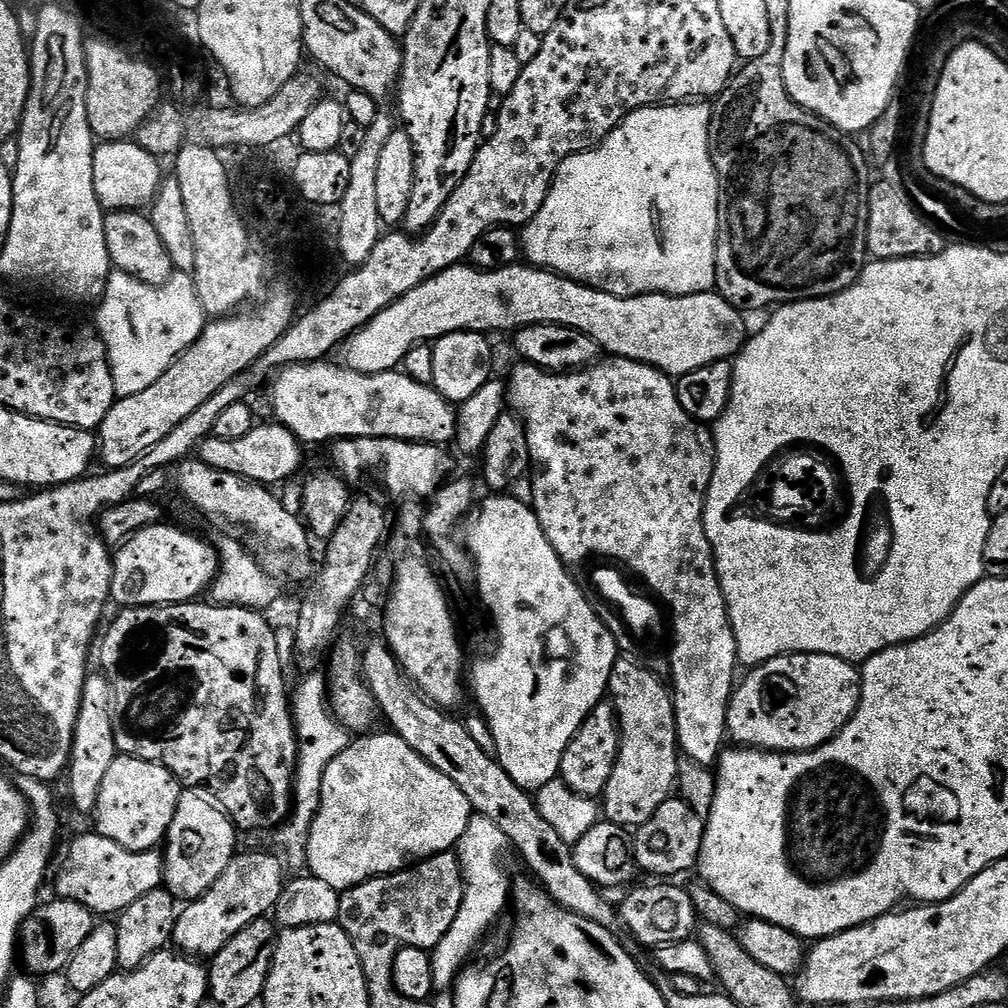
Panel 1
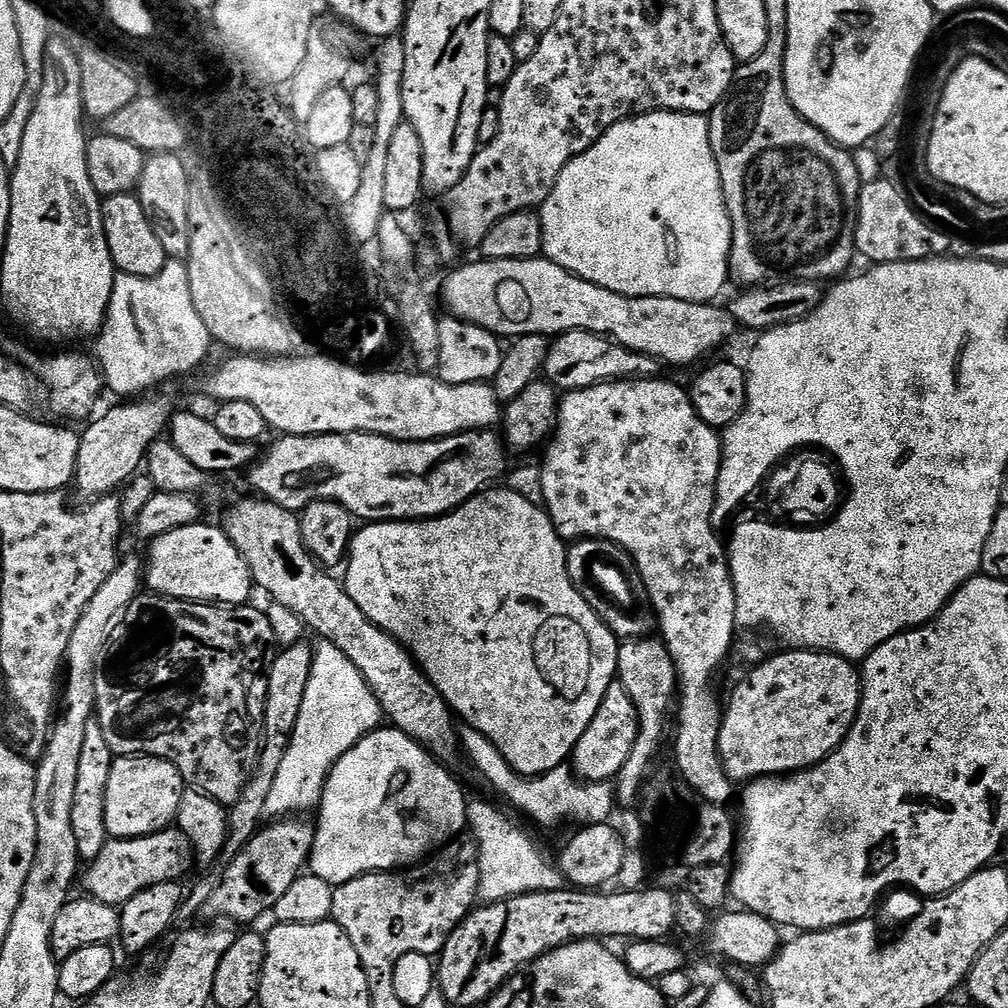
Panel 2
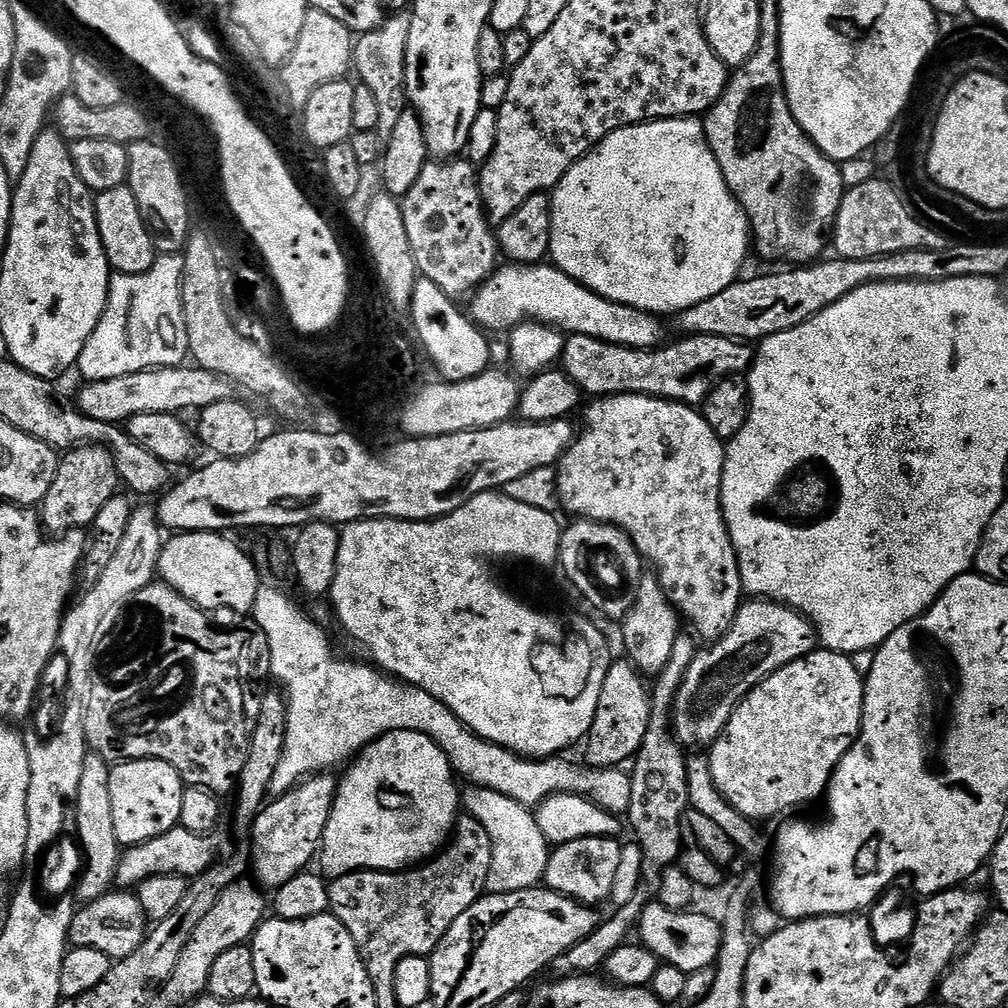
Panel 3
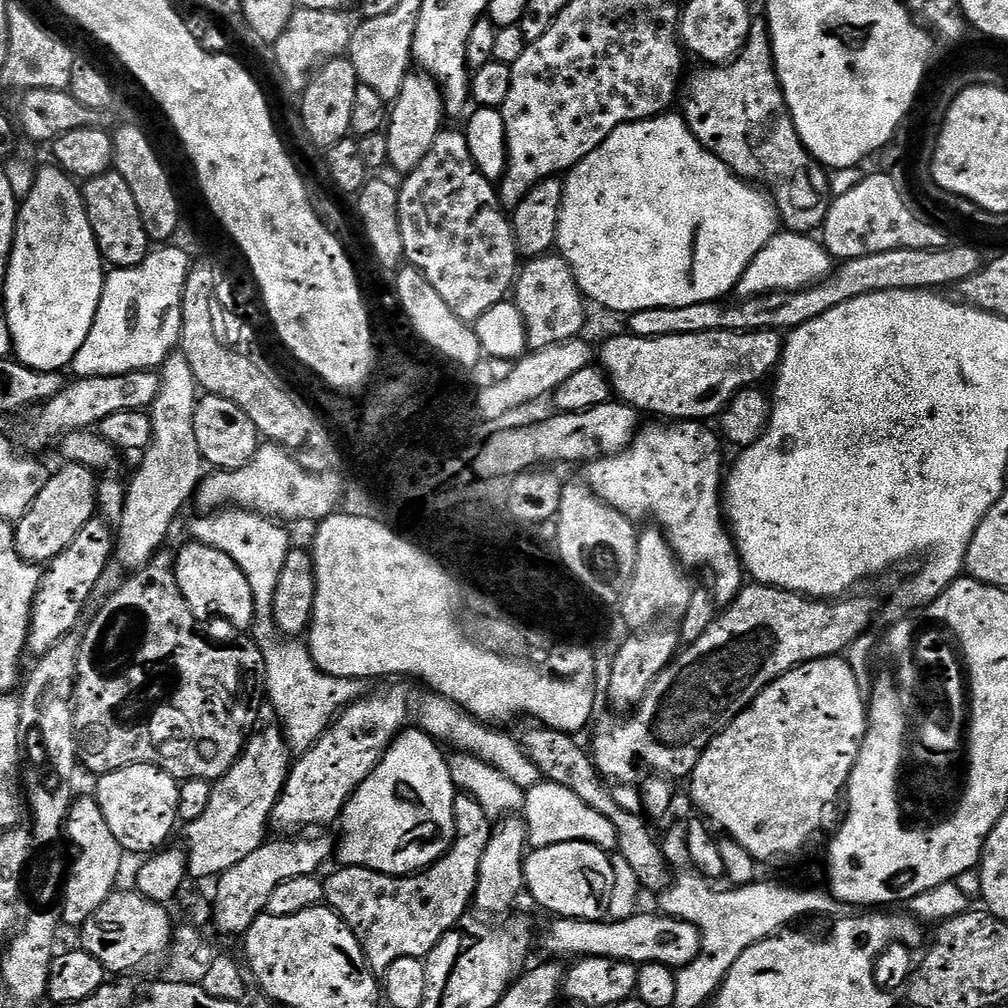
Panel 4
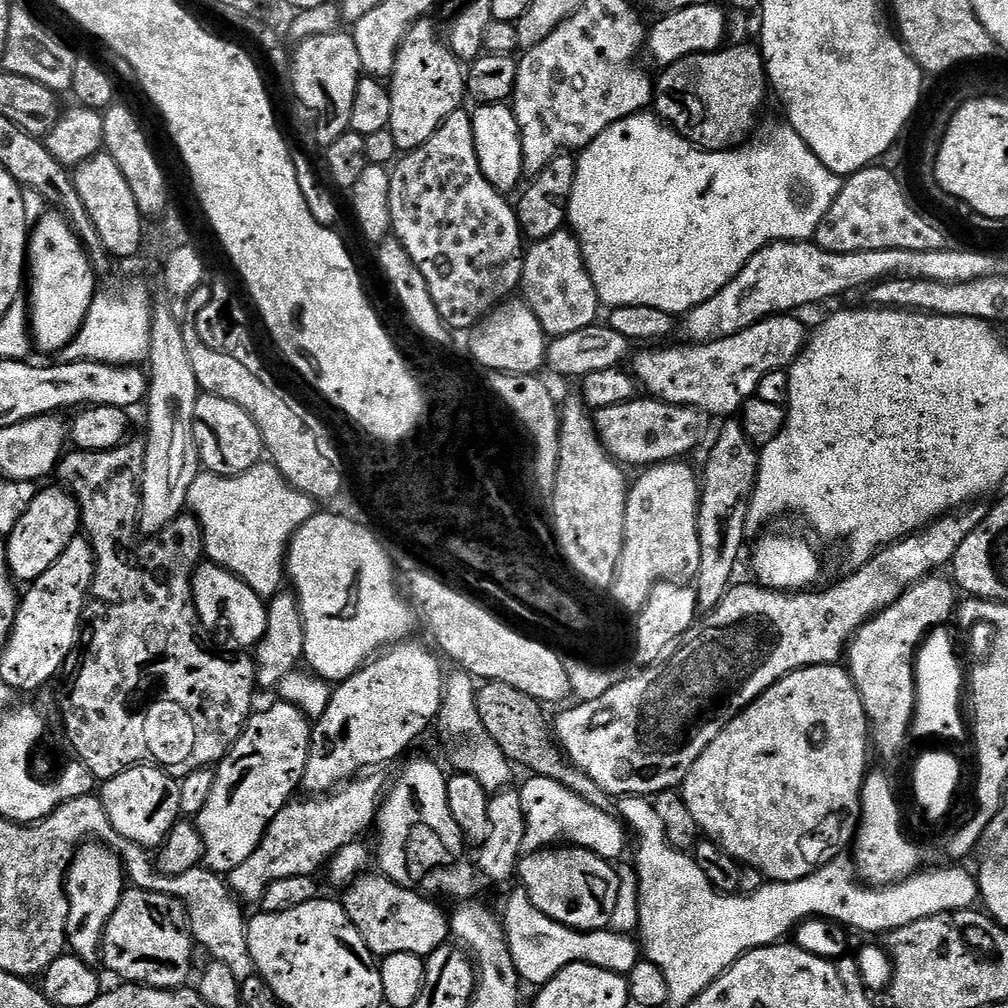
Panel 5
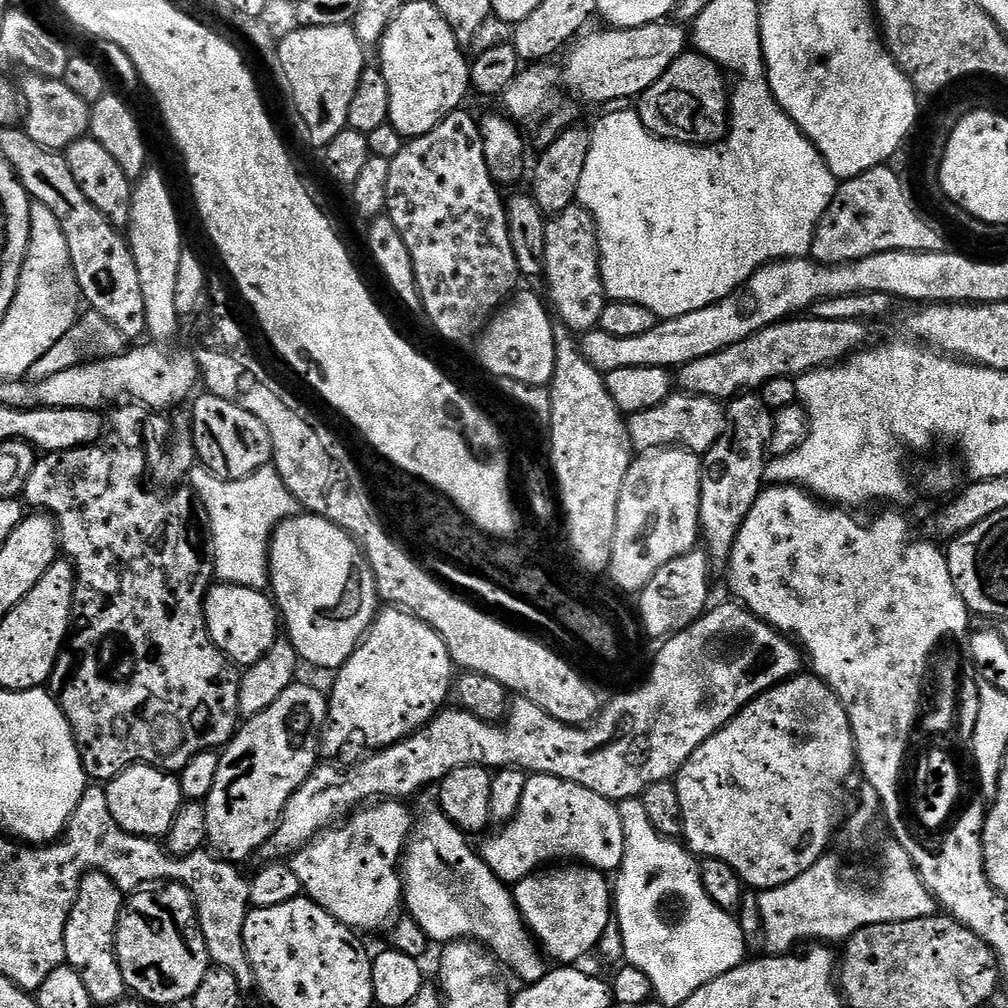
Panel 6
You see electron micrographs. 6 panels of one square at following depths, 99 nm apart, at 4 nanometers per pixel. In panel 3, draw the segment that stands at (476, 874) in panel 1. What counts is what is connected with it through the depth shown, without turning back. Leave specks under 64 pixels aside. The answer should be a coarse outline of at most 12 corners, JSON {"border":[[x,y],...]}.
{"border":[[475,786],[462,808],[490,834],[488,892],[543,881],[550,845],[533,809]]}

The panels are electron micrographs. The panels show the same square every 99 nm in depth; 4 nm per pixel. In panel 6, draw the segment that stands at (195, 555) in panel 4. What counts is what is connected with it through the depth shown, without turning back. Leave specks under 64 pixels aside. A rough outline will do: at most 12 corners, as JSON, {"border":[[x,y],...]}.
{"border":[[213,583],[204,599],[210,638],[253,668],[282,632],[267,591]]}

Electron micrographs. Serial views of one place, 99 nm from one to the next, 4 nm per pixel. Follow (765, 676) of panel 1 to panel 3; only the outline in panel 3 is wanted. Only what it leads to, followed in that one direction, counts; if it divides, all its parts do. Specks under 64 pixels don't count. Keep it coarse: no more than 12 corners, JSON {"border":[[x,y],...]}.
{"border":[[817,650],[770,674],[707,753],[747,820],[825,795],[864,676]]}

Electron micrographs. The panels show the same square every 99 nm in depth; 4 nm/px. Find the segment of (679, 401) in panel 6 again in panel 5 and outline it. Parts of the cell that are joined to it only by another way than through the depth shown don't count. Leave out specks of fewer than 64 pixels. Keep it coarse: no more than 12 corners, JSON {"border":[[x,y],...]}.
{"border":[[633,398],[595,409],[621,466],[679,461],[704,440],[698,408]]}

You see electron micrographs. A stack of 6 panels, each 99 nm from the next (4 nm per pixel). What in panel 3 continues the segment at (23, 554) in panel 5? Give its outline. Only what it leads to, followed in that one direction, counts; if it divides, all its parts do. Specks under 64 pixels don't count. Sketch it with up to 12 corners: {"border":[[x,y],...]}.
{"border":[[107,448],[65,451],[38,508],[52,534],[87,529],[121,484]]}

